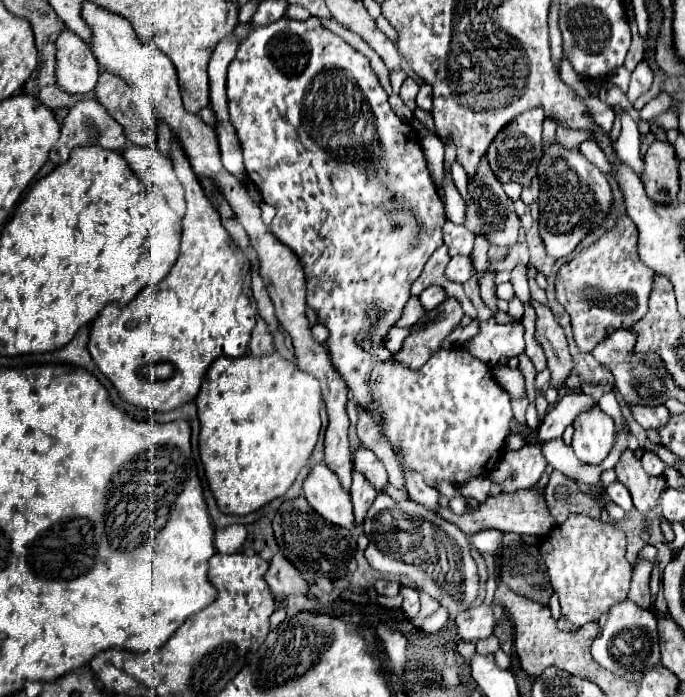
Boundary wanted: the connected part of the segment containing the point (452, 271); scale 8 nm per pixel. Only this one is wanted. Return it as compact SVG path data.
M452 258L446 266L446 278L452 282L466 282L470 278L470 258Z

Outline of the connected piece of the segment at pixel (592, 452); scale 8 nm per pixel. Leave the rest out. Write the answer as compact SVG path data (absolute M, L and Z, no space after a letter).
M594 404L576 416L572 448L582 462L600 464L612 448L614 434L614 420Z

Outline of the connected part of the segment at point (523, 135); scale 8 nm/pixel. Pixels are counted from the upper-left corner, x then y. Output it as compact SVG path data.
M528 110L514 118L500 134L494 138L492 146L488 148L488 162L492 172L500 182L518 182L520 186L530 186L532 178L536 176L536 166L542 156L542 110Z

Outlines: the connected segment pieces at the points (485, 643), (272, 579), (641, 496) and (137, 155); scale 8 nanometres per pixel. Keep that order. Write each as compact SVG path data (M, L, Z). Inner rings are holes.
M492 634L492 638L488 636L488 638L476 642L476 650L484 650L484 654L492 654L492 652L496 652L498 648L500 648L500 644L498 644L498 638L496 638L494 634Z
M276 554L270 560L270 568L266 572L266 582L274 596L290 596L290 594L308 592L308 586L302 580L300 572L282 554Z
M624 448L620 454L620 460L614 466L616 476L620 482L624 482L632 494L634 506L640 512L648 512L656 506L660 494L666 488L666 482L662 476L650 476L642 470L640 460L634 456L630 448Z
M128 146L122 156L150 190L160 188L172 210L178 214L184 212L184 188L180 186L168 158L164 158L156 148L148 146Z

